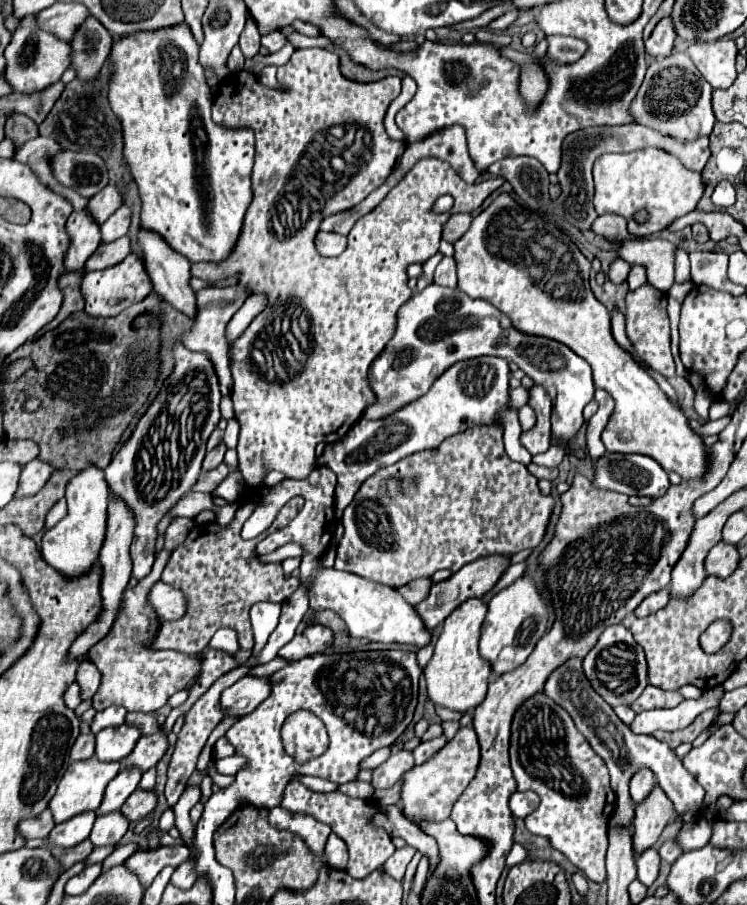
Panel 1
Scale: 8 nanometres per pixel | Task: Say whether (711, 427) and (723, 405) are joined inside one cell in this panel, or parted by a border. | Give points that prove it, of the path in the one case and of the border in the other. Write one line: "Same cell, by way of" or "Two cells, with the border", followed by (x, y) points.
Two cells, with the border (710, 420), (716, 421), (717, 419), (721, 419), (721, 417), (726, 417), (728, 414), (731, 413)

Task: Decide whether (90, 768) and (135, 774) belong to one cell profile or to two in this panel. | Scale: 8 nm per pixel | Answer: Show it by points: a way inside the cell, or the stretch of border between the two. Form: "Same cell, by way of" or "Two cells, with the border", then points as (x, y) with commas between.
Two cells, with the border (95, 812), (99, 808), (99, 805), (101, 804), (107, 785), (120, 773), (120, 770), (122, 770), (122, 768)

